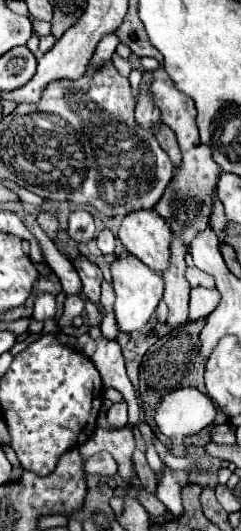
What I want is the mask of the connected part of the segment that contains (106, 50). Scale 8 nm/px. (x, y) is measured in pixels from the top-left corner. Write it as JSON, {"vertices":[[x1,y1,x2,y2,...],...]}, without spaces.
{"vertices":[[108,33,108,35,104,35,102,41,100,41,98,47,96,47,96,53,94,53,92,61,90,61,90,67,94,69,94,67,100,65,102,61,108,61,108,59,112,57,112,53,116,51,118,43,120,43,120,39,118,39,116,33]]}

